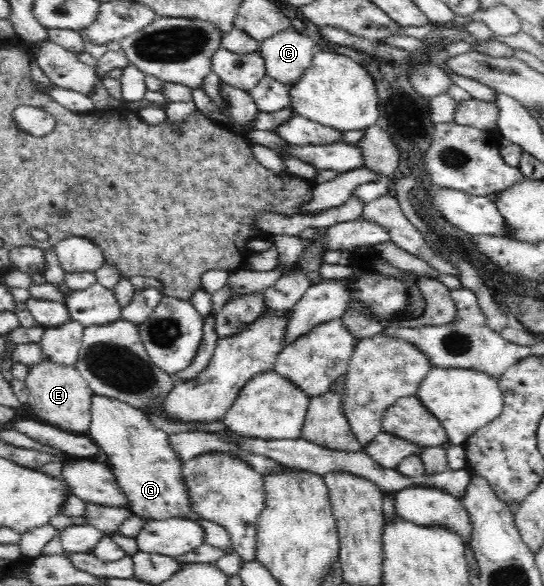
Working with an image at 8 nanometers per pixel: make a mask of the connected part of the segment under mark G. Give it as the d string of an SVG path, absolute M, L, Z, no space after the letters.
M93 393L88 433L101 449L122 493L130 501L134 516L150 522L185 518L193 512L178 452L172 448L168 434L154 427L141 409L113 397Z

